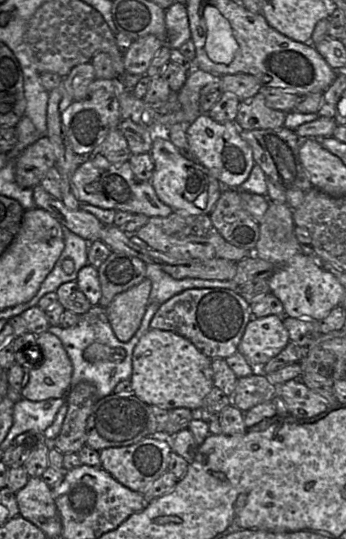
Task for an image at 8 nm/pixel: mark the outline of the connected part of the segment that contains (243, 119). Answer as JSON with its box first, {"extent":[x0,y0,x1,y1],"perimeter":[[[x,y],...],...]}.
{"extent":[235,91,286,130],"perimeter":[[[259,91],[239,103],[235,122],[240,130],[276,129],[284,126],[286,114],[269,108],[264,95]]]}

